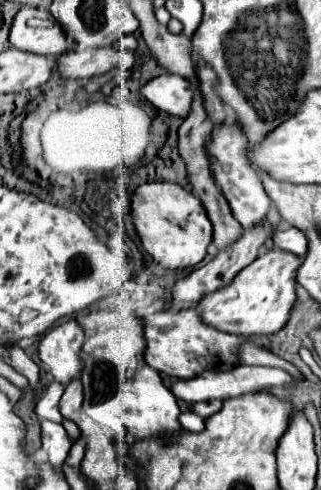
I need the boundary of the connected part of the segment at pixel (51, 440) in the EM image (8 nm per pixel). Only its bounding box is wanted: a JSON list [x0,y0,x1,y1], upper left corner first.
[40,420,72,474]

